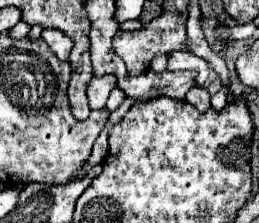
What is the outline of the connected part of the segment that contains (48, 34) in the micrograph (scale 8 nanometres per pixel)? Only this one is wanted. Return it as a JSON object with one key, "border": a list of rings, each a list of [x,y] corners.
{"border":[[[46,28],[42,32],[42,38],[48,42],[48,46],[52,48],[52,52],[60,58],[60,60],[68,60],[70,50],[74,46],[72,38],[68,38],[66,34],[62,34],[58,28]]]}

